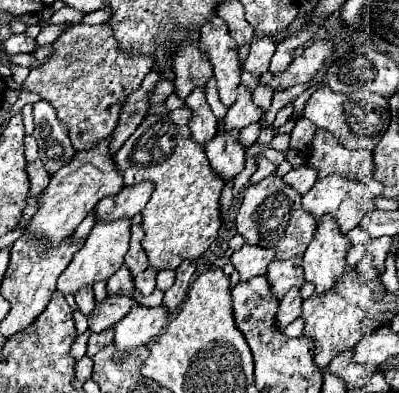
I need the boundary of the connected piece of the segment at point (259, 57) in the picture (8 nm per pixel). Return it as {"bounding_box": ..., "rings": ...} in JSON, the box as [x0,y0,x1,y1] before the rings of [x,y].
{"bounding_box":[244,36,276,74],"rings":[[[256,36],[250,44],[250,54],[244,62],[244,70],[252,74],[264,74],[270,66],[270,58],[274,56],[276,42],[270,36]]]}

